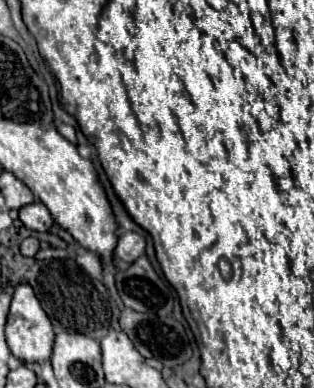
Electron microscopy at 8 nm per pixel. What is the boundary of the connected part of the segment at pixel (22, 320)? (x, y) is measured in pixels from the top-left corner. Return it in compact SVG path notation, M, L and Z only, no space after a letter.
M26 281L14 287L14 295L12 295L12 303L6 319L6 343L12 355L24 363L40 363L44 359L50 359L50 353L52 353L52 343L54 343L52 323L46 317L40 301L34 297L34 291Z

